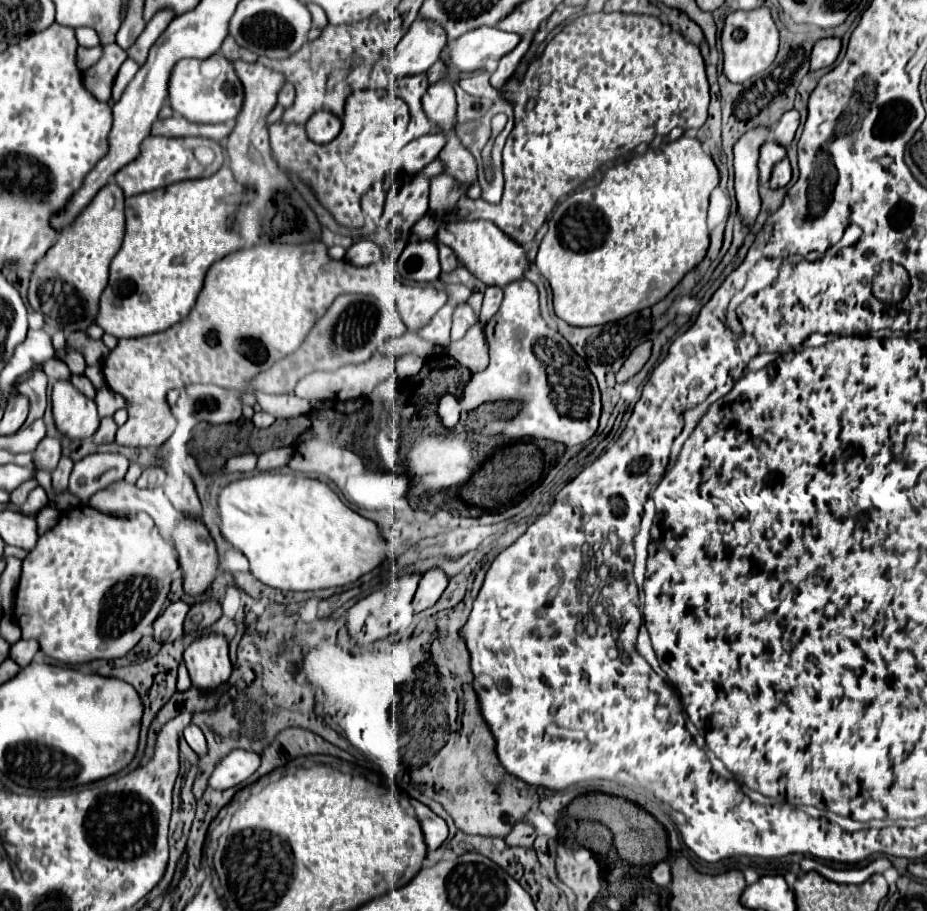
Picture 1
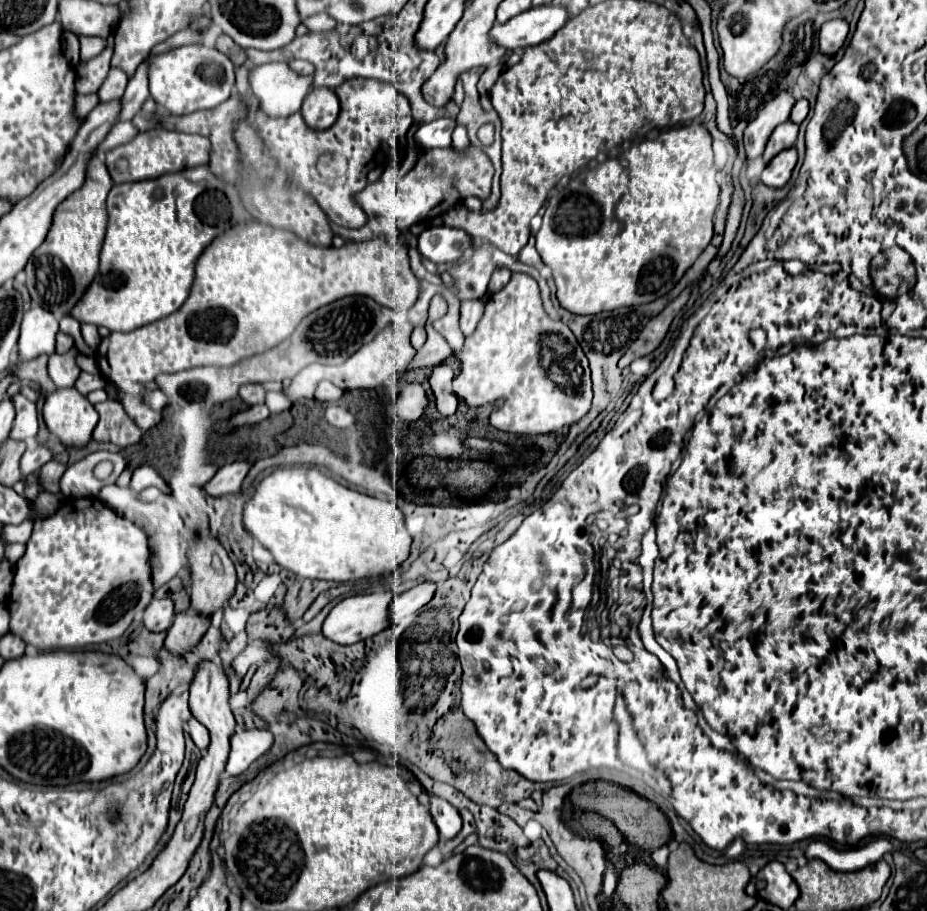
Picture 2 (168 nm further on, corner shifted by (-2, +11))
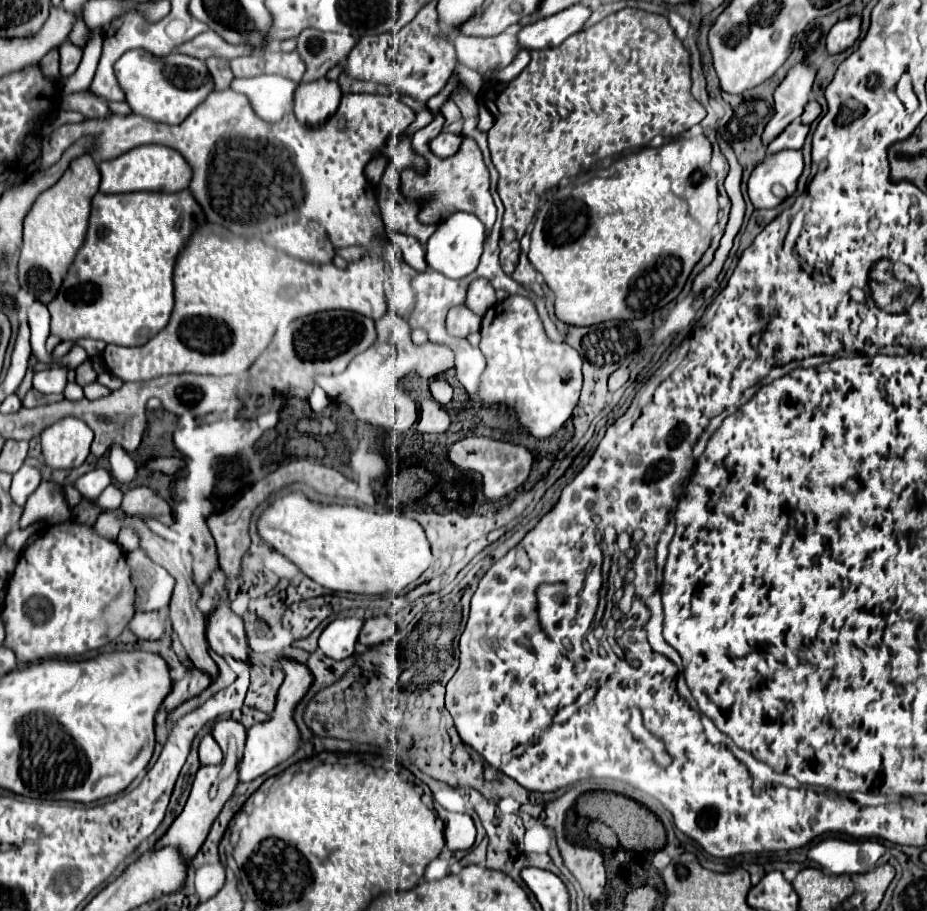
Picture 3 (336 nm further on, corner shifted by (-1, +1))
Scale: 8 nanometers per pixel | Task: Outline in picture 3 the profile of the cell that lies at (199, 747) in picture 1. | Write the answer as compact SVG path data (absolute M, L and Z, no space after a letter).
M204 735L204 739L200 741L200 747L198 747L198 753L200 753L202 765L218 765L222 761L222 751L210 735Z

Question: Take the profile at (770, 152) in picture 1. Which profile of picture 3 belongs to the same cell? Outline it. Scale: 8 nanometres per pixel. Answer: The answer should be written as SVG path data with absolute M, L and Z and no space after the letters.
M794 121L790 123L790 127L786 127L786 131L782 131L770 145L768 145L768 155L784 151L784 149L802 149L804 139L808 135L808 125Z

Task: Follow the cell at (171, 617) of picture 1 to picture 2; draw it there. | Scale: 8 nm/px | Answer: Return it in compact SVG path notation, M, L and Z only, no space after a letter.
M169 597L167 599L153 599L149 603L149 607L145 609L143 623L149 631L167 631L173 623L173 617L175 617L175 607Z

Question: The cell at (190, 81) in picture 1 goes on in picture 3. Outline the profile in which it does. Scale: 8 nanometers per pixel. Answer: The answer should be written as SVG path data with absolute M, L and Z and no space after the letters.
M132 49L114 63L114 75L126 95L126 103L130 105L132 113L166 125L182 123L214 87L204 61L182 53L156 57L148 51Z

